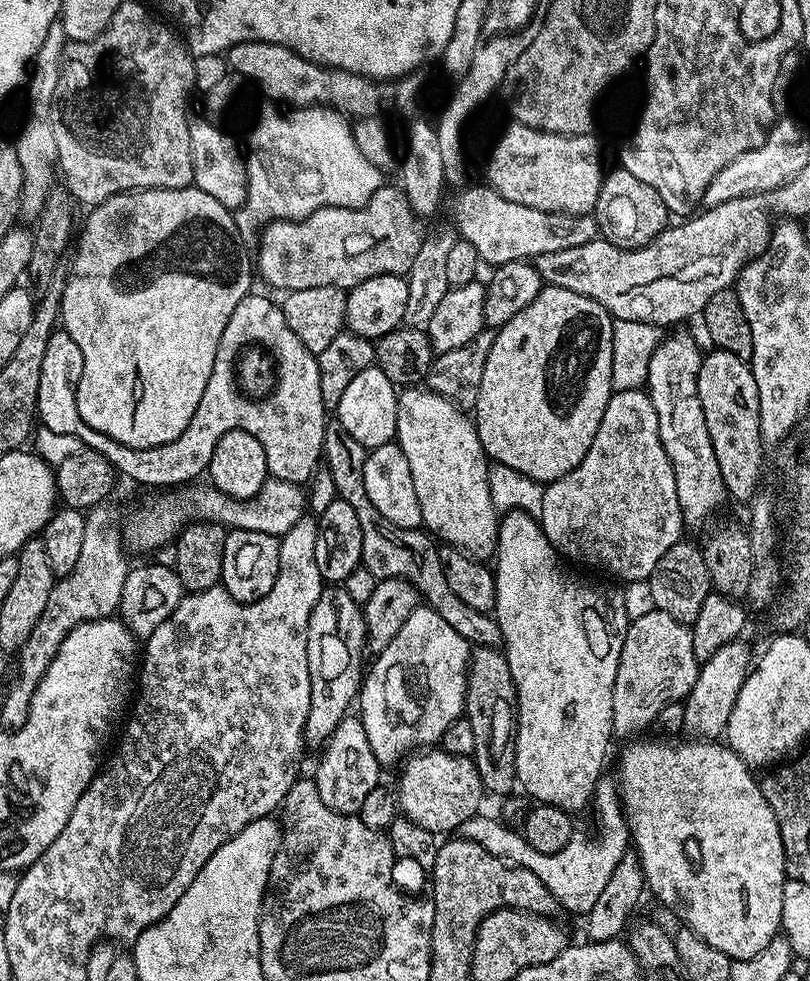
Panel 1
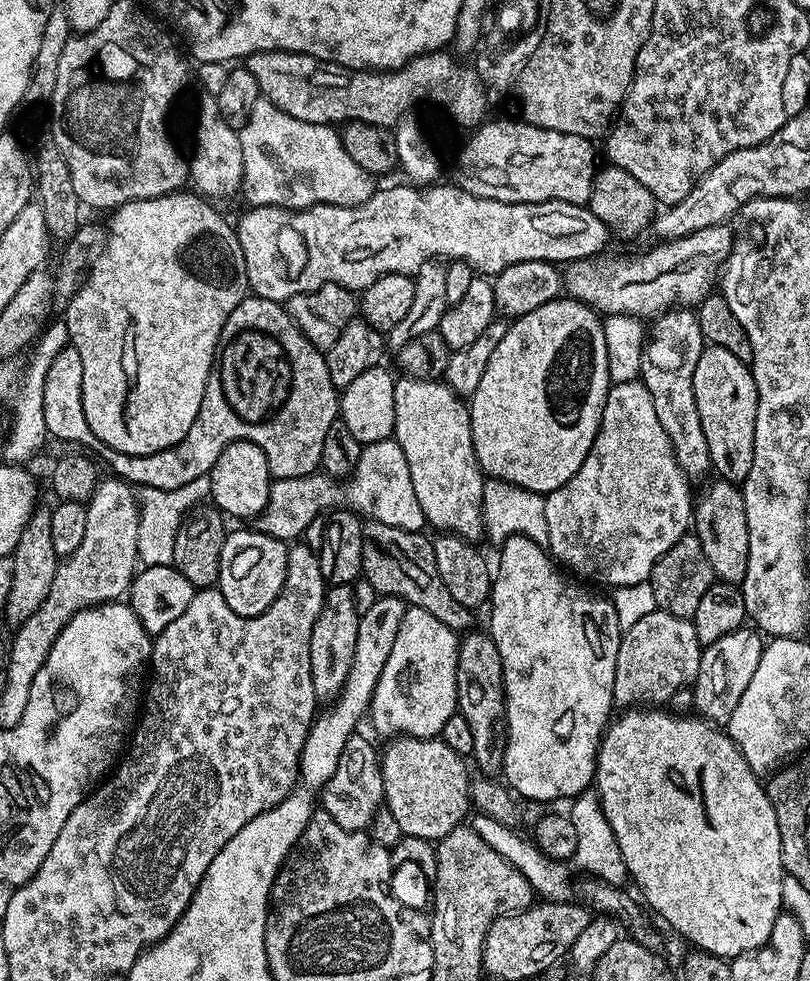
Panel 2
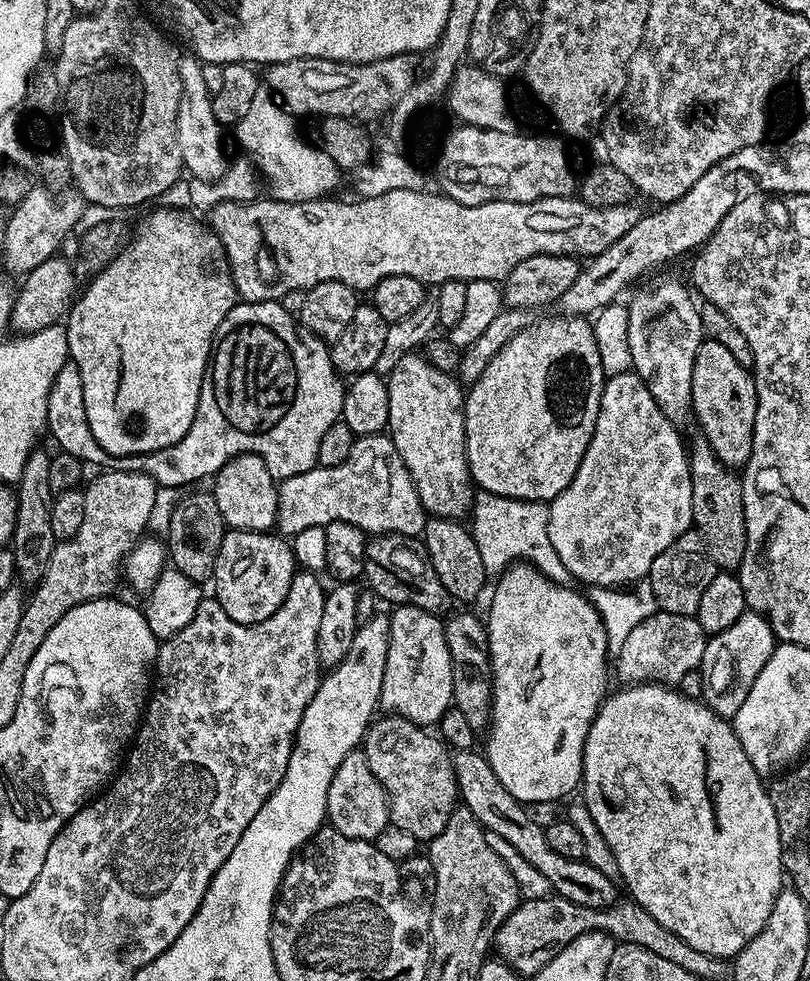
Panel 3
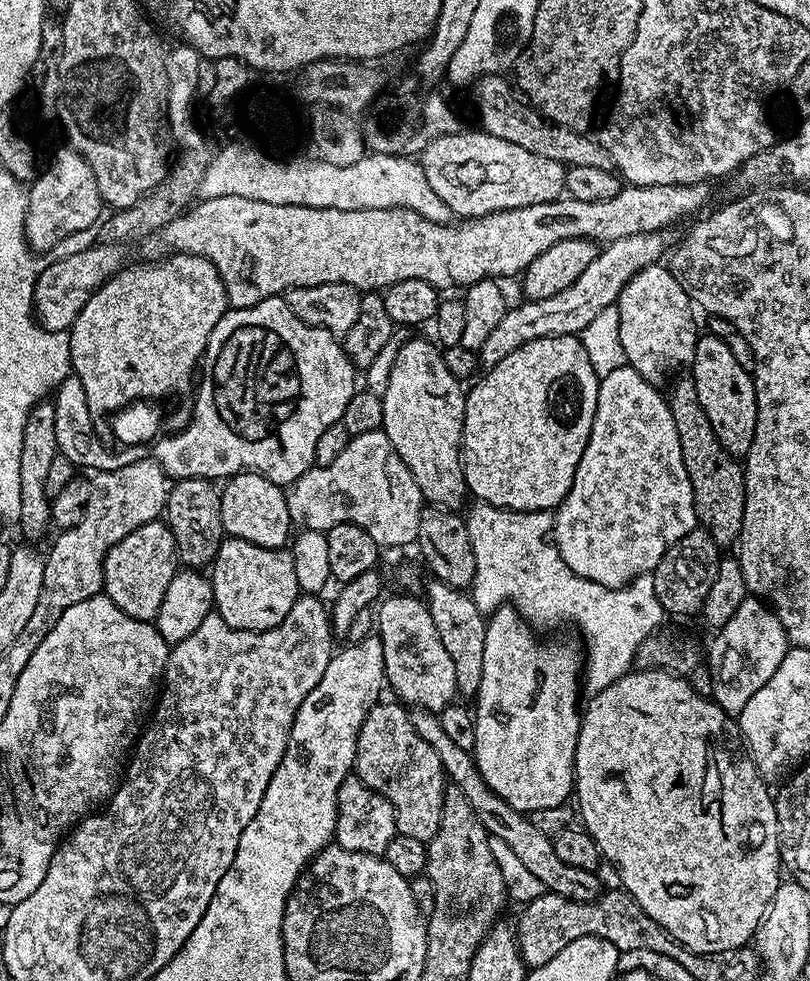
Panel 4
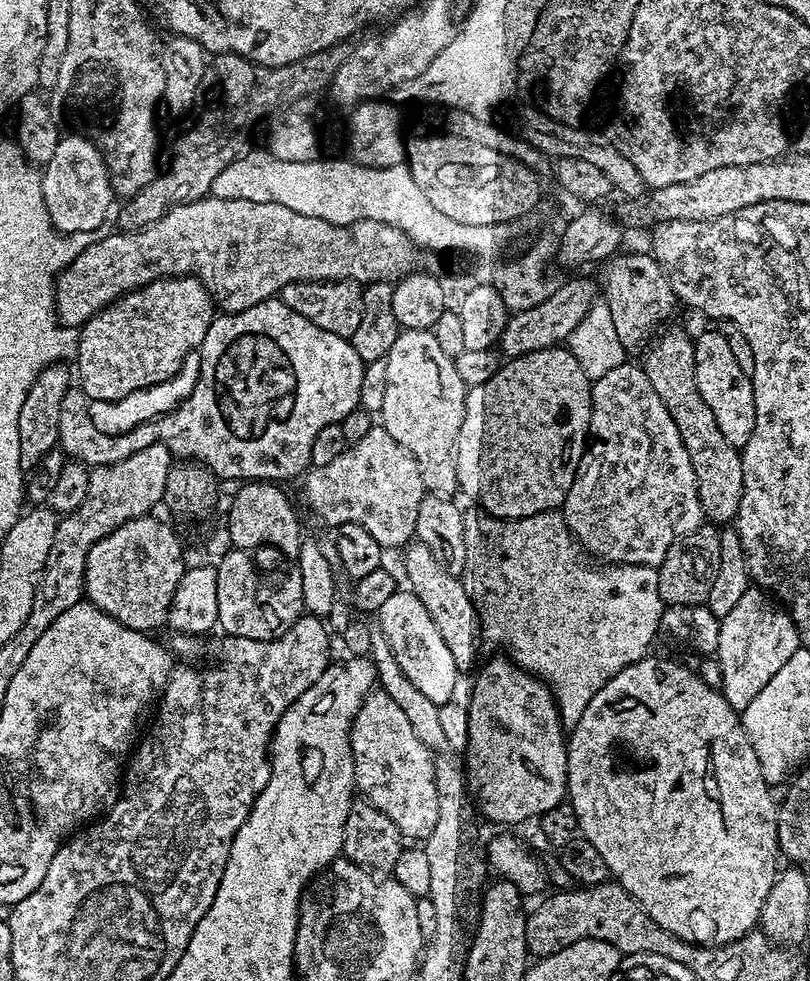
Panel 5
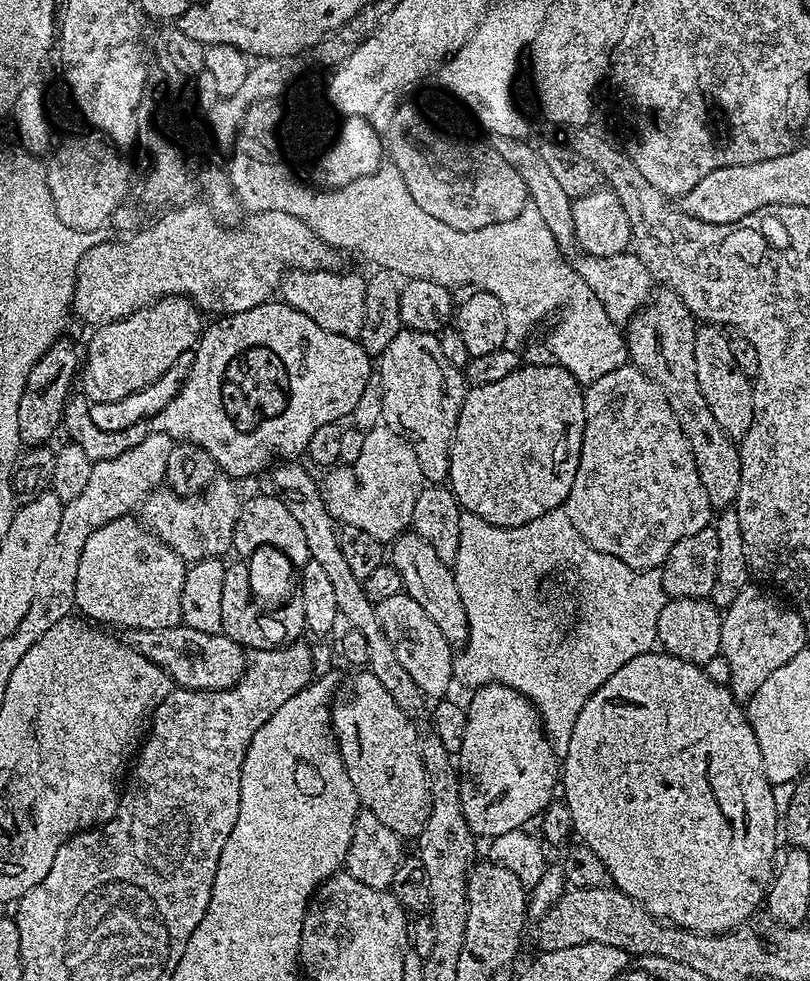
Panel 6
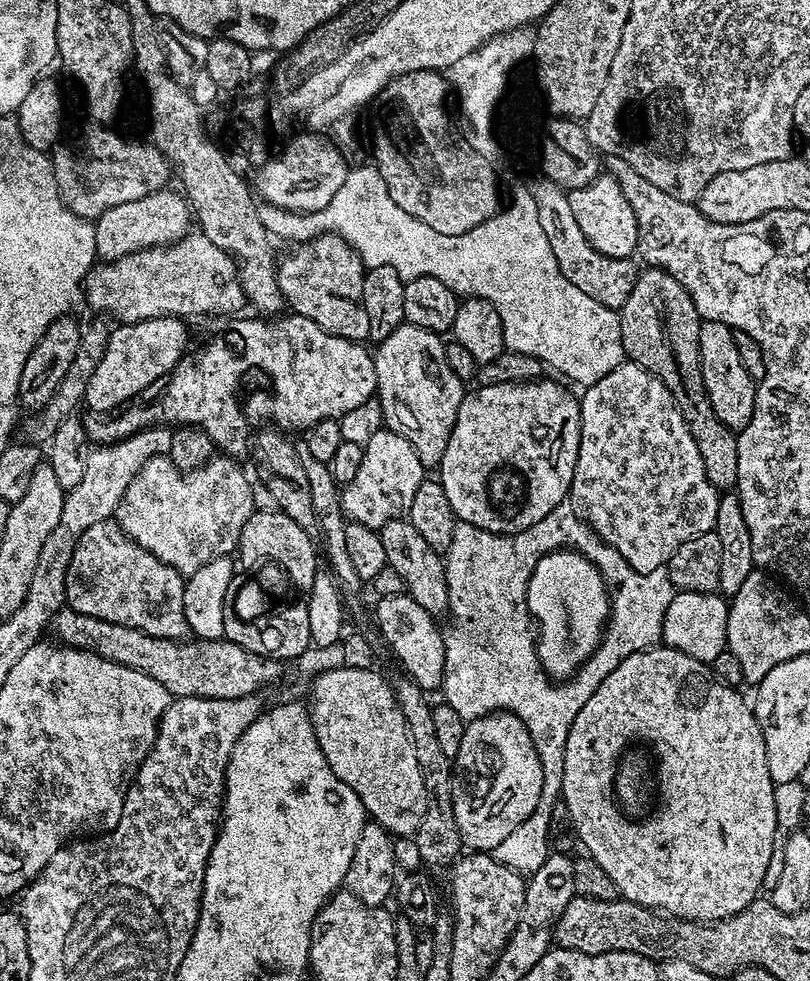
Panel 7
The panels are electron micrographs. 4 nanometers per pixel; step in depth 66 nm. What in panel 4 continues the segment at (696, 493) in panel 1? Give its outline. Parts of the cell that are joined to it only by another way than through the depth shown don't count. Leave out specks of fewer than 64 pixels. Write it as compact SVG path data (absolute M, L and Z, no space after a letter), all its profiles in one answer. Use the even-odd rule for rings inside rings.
M651 264L634 274L622 288L614 306L619 311L619 337L625 361L642 378L660 386L682 364L691 365L700 337L694 302L667 265Z

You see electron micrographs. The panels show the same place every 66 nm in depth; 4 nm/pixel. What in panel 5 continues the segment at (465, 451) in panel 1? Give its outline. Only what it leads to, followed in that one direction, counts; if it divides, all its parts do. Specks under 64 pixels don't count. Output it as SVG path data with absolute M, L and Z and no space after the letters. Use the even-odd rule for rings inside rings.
M430 330L400 331L394 338L394 346L390 346L383 359L386 366L386 399L382 401L382 410L378 413L379 423L418 462L418 474L422 474L422 486L425 493L433 496L452 496L459 489L456 473L456 435L462 430L464 417L464 398L466 389L462 378L458 378L458 370L453 357L447 356L434 339Z

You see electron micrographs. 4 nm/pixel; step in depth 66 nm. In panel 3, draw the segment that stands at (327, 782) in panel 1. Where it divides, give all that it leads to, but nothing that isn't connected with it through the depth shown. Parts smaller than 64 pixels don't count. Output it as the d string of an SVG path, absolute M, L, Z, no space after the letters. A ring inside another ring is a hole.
M363 750L351 752L346 754L346 758L342 758L342 766L338 766L334 782L330 782L330 794L326 794L326 806L327 823L334 830L338 830L338 834L346 834L346 838L375 842L378 834L386 830L386 826L390 823L388 795L382 782L374 778L374 772L370 770L370 762L366 762Z

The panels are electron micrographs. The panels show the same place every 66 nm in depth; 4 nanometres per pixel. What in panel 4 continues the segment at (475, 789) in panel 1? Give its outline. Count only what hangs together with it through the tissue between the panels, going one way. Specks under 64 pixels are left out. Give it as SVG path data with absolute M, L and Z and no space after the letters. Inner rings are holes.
M384 703L373 704L362 722L356 743L354 772L366 782L366 786L385 796L394 806L399 835L427 842L438 834L442 822L446 787L444 767L438 754L434 754L434 746L418 738L418 730L414 730L408 717L409 709L399 703Z

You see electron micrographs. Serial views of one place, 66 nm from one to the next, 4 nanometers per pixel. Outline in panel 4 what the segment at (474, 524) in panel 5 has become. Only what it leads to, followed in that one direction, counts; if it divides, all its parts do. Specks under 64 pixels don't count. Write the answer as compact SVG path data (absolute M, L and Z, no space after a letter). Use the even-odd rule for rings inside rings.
M479 502L473 505L466 512L466 519L470 530L470 546L474 546L474 582L470 595L478 610L491 614L511 602L516 611L537 629L576 624L577 630L584 635L585 646L588 647L588 656L586 652L586 659L582 664L582 676L586 681L589 697L598 695L606 690L606 686L626 675L633 667L636 653L644 640L661 627L660 619L665 619L666 616L663 606L658 602L658 594L654 594L652 575L641 574L623 588L607 588L598 582L590 582L574 574L570 566L566 566L562 554L556 551L554 522L548 512L511 512L508 508L495 508Z

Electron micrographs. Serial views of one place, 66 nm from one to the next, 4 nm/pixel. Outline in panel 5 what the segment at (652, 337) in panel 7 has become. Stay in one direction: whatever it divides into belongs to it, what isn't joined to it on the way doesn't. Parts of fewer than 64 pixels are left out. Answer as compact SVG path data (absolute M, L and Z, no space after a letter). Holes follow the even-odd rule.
M668 328L660 337L647 345L648 353L644 356L642 367L646 378L650 378L650 386L654 386L654 394L662 398L662 406L674 418L674 426L678 426L678 435L682 437L682 446L686 446L686 454L690 454L690 466L694 466L694 474L698 482L698 502L704 511L704 520L716 526L728 526L735 521L738 506L742 502L742 452L741 449L730 446L726 442L718 422L710 406L706 406L702 394L698 394L698 378L694 366L694 350L696 349L693 337L687 336L680 328Z

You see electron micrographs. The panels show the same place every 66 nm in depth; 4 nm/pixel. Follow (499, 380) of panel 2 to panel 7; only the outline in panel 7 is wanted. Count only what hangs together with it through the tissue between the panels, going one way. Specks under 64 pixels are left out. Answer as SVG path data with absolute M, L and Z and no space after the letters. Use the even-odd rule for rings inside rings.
M548 379L480 384L473 392L465 391L450 442L446 442L446 454L438 465L440 485L457 521L509 536L546 520L550 510L569 499L580 445L580 402L571 387L563 388L559 379Z

